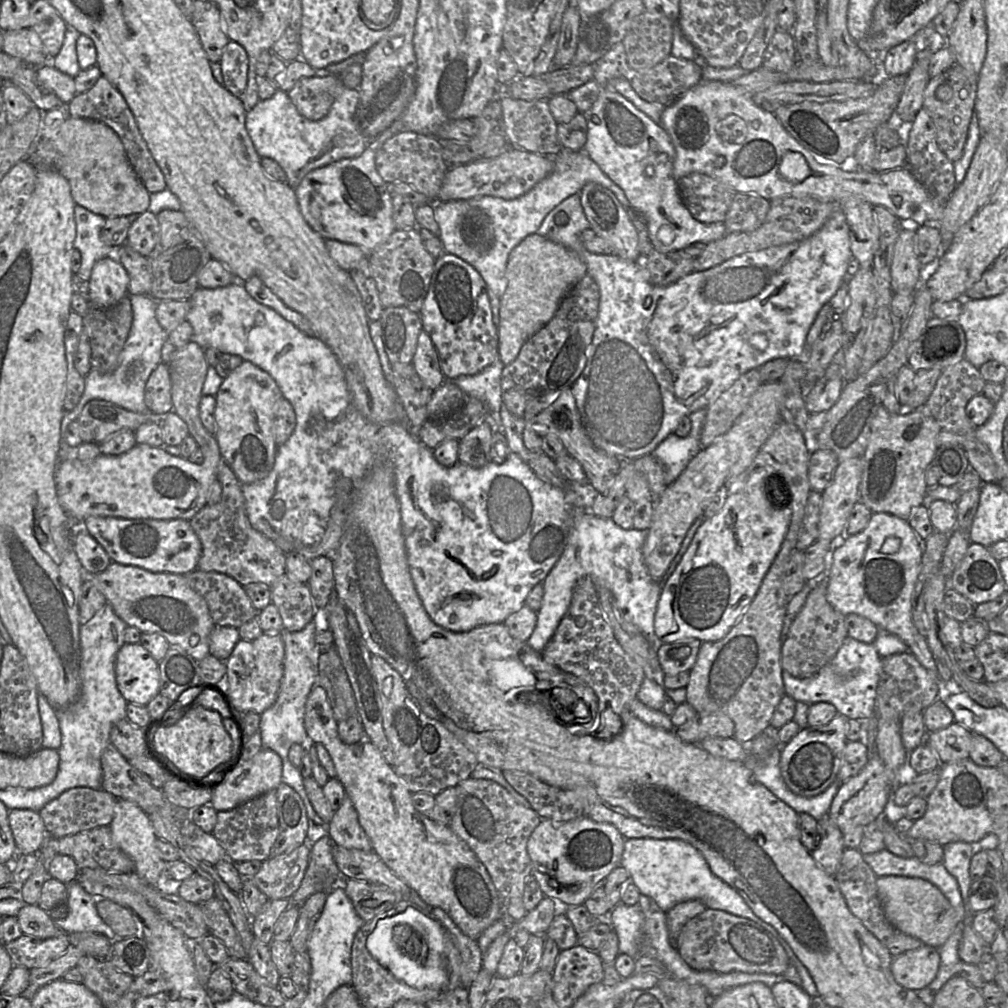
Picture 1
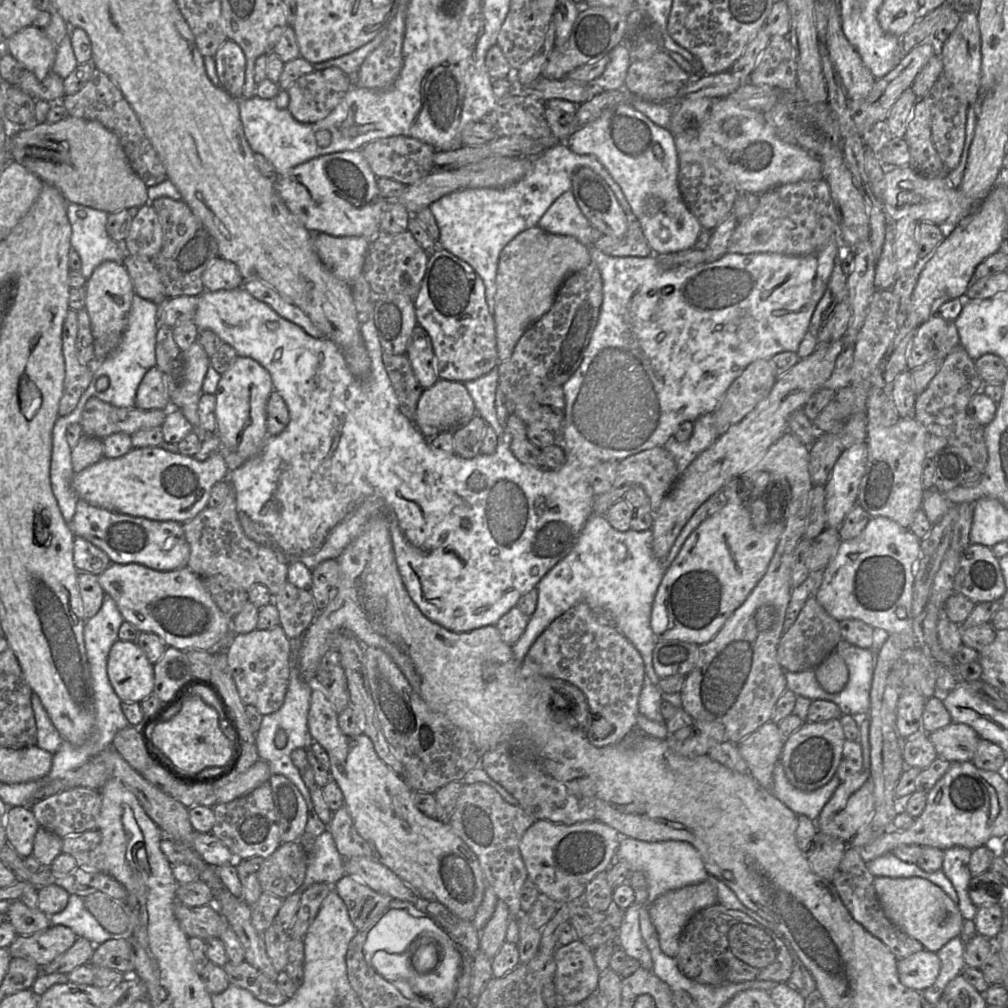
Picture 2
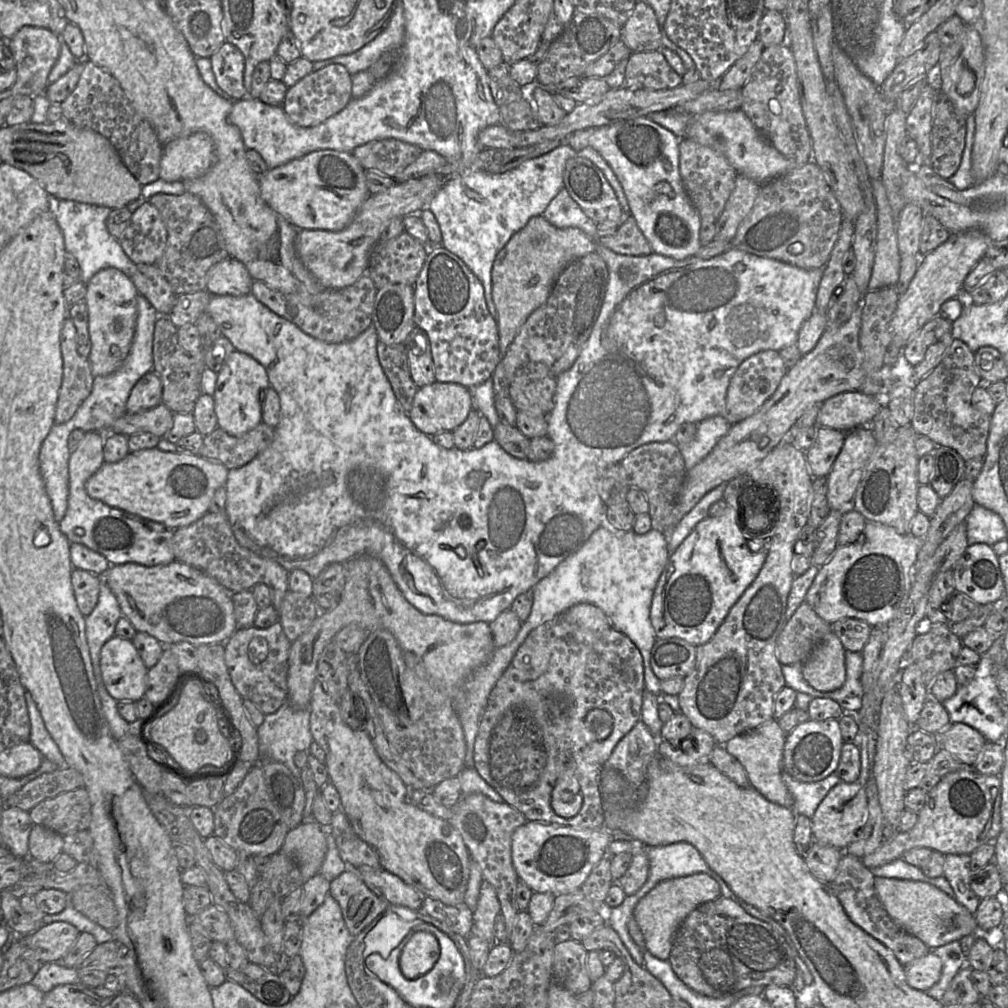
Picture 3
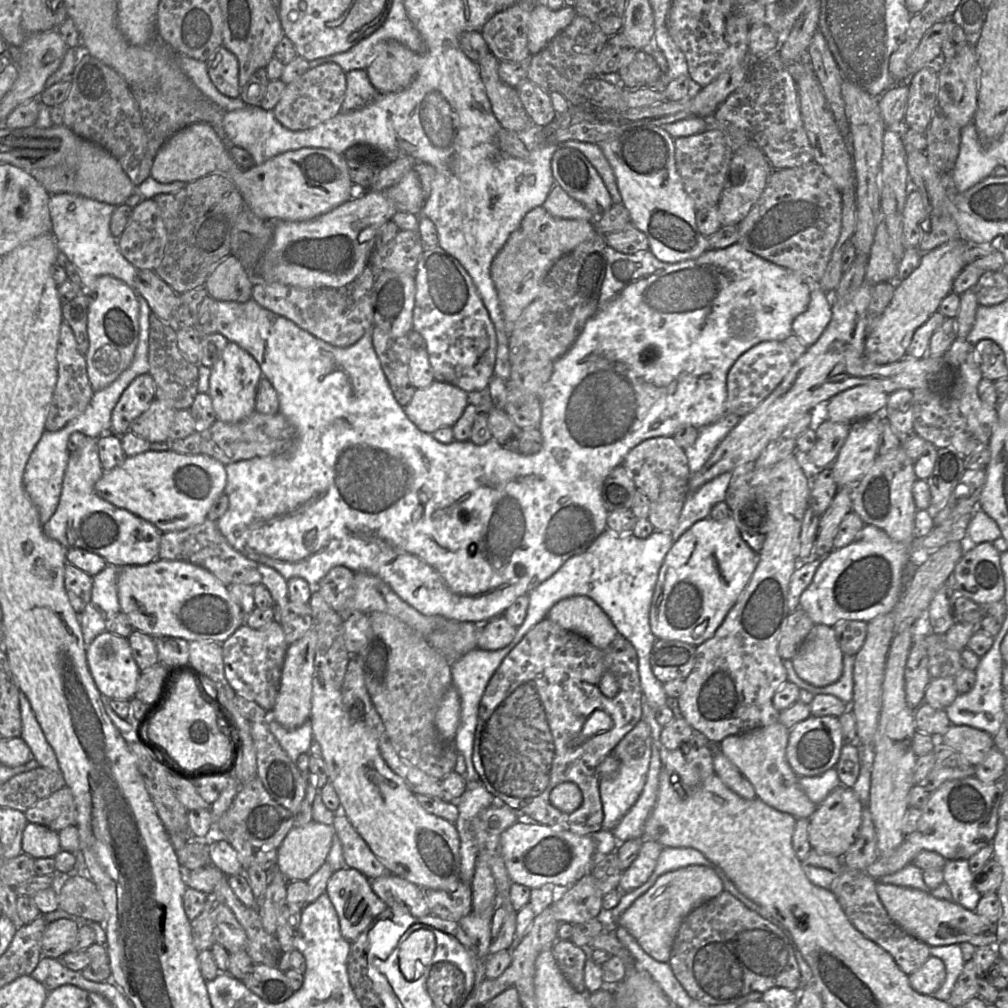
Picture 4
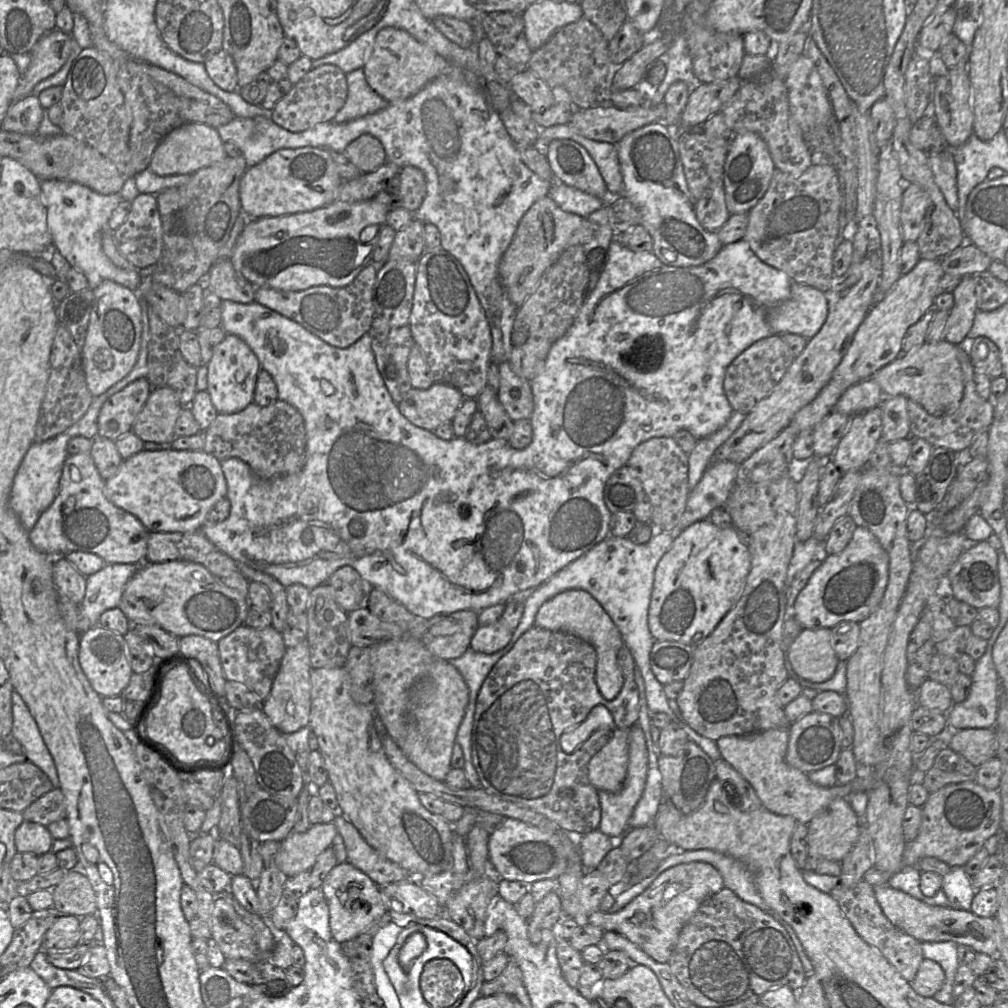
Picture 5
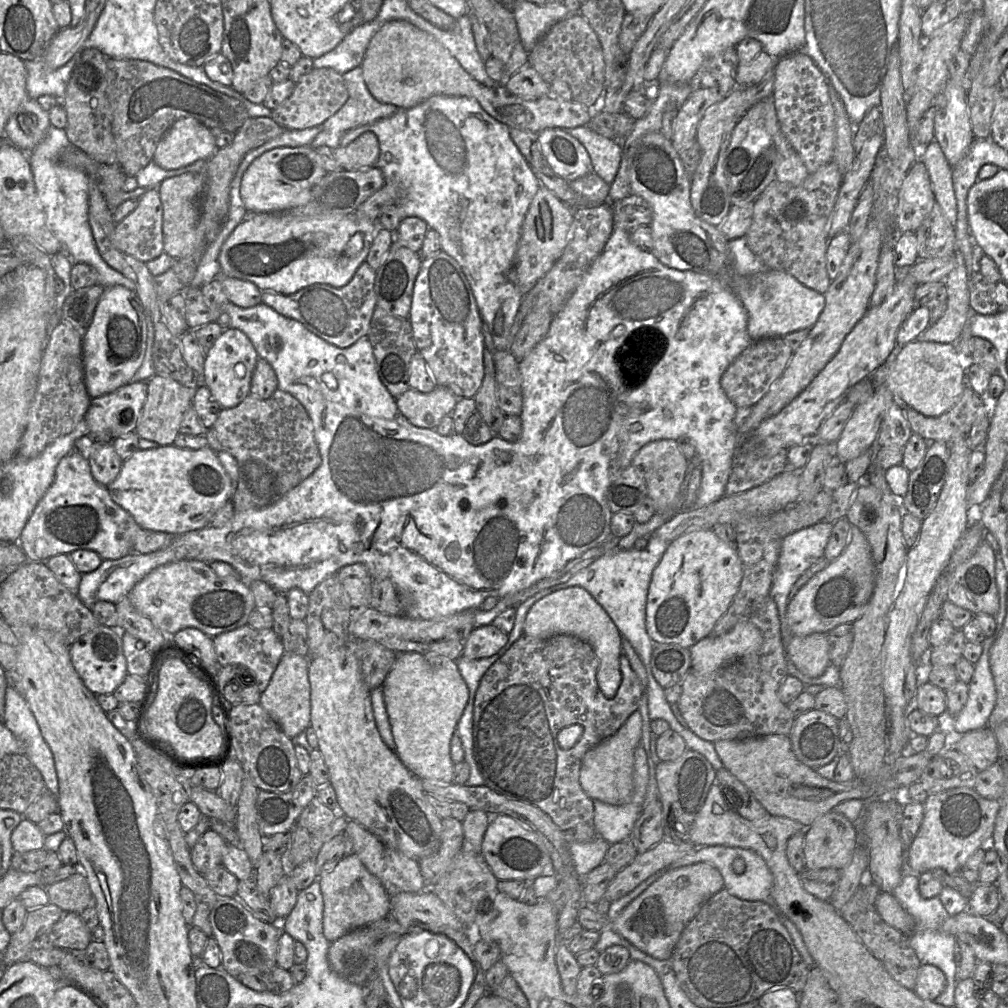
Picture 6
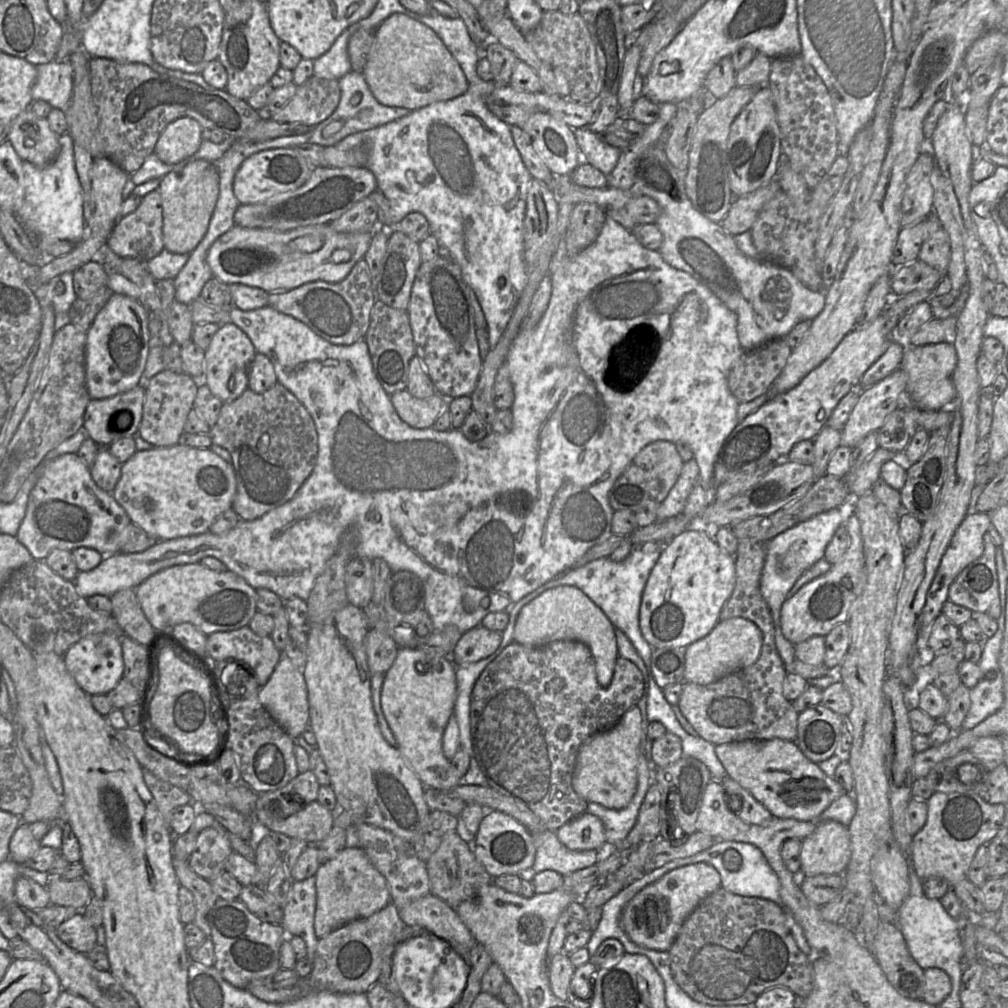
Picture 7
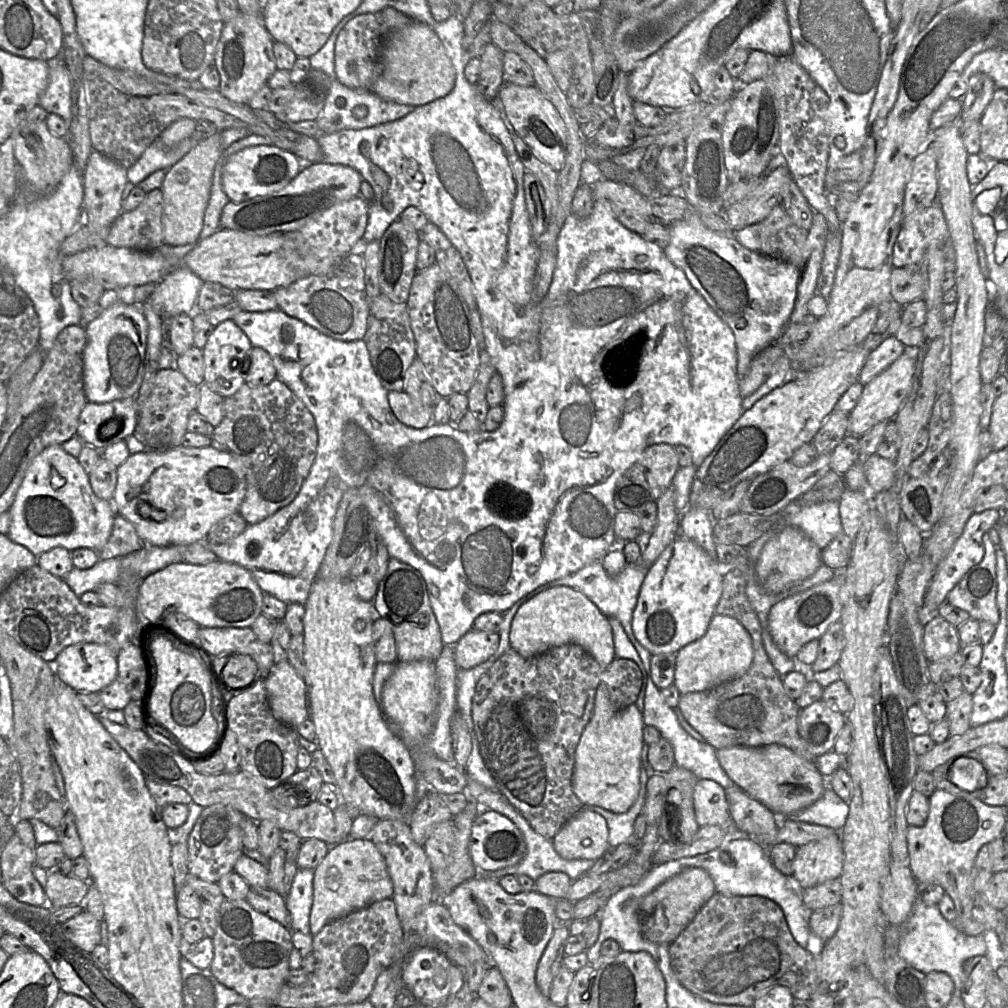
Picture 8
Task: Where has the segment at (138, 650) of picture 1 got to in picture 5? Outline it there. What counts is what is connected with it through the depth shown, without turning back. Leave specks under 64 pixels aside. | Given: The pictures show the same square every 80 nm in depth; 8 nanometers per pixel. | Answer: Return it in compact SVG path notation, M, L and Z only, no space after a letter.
M98 624L80 635L78 660L92 688L101 697L121 695L133 674L124 636Z

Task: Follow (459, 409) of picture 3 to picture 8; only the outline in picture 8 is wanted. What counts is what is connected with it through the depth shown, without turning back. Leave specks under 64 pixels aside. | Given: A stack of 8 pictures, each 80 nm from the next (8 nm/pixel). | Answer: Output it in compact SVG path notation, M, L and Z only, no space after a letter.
M405 391L388 392L387 399L393 414L404 425L422 429L432 423L433 407L421 405Z

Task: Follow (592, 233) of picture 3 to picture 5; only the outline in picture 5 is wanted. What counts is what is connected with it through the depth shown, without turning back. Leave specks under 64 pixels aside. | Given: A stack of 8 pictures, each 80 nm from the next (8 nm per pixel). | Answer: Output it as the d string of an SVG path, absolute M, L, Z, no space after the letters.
M554 182L548 196L564 211L583 218L603 206L603 201L561 182Z

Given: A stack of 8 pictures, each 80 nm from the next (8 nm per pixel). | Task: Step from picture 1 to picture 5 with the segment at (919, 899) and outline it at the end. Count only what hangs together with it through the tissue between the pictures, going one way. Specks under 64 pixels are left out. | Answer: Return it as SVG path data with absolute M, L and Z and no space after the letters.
M889 885L874 887L875 896L889 921L919 942L953 941L970 946L976 953L997 956L998 924L994 918L983 918L973 912L950 906L931 906Z

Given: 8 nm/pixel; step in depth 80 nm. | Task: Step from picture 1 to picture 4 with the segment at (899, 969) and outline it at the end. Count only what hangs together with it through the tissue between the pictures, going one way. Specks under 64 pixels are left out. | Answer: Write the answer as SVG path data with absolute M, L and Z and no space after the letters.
M930 955L920 968L908 976L910 985L915 991L933 995L943 985L946 969L941 959Z

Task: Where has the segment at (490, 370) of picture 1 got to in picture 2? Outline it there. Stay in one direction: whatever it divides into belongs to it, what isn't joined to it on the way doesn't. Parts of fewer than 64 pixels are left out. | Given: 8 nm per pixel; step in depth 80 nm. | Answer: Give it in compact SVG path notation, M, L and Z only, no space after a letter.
M498 366L477 379L462 383L474 401L476 413L492 426L497 436L502 435L505 428L498 420L495 407L496 390L499 384Z

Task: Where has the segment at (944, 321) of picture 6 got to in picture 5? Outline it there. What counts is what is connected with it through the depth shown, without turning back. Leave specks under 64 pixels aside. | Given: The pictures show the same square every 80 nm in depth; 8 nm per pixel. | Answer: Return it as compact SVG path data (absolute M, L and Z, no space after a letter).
M963 276L959 285L952 292L954 306L949 311L944 340L961 346L971 330L977 312L974 276Z

